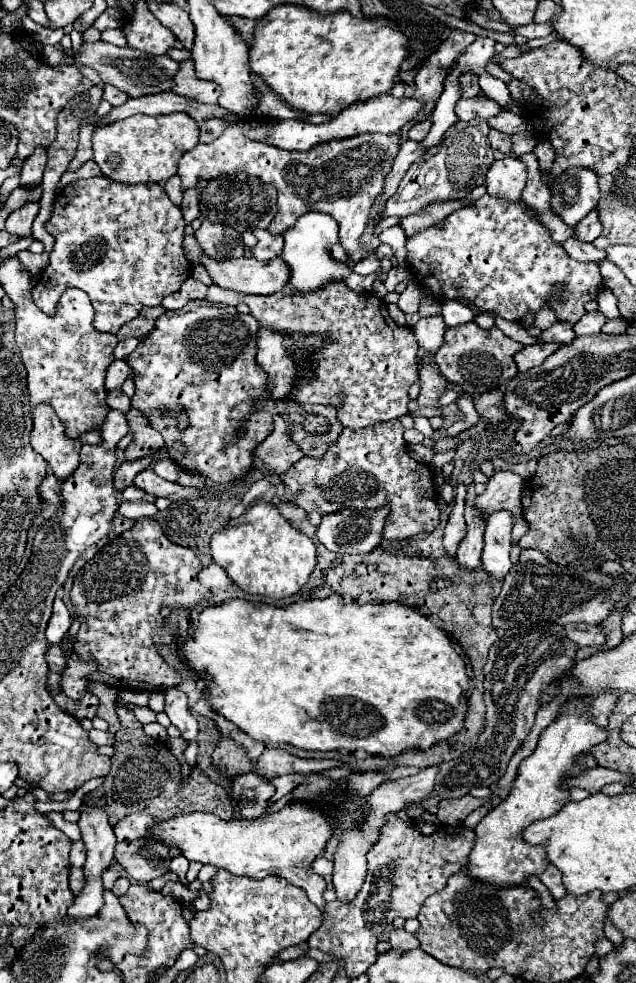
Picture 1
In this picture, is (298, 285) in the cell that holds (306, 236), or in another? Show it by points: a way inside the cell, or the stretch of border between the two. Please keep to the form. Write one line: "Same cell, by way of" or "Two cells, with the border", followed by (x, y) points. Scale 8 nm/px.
Same cell, by way of (303, 261)

